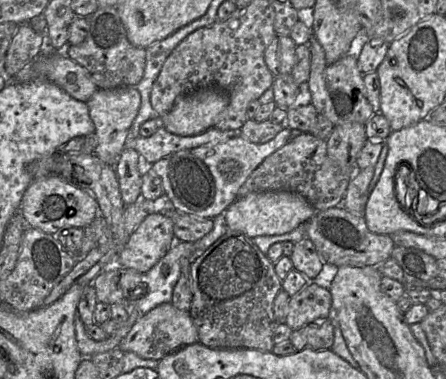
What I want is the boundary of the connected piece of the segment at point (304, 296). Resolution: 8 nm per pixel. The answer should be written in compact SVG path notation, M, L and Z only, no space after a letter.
M310 281L289 300L284 323L292 330L332 317L332 298L329 288Z

